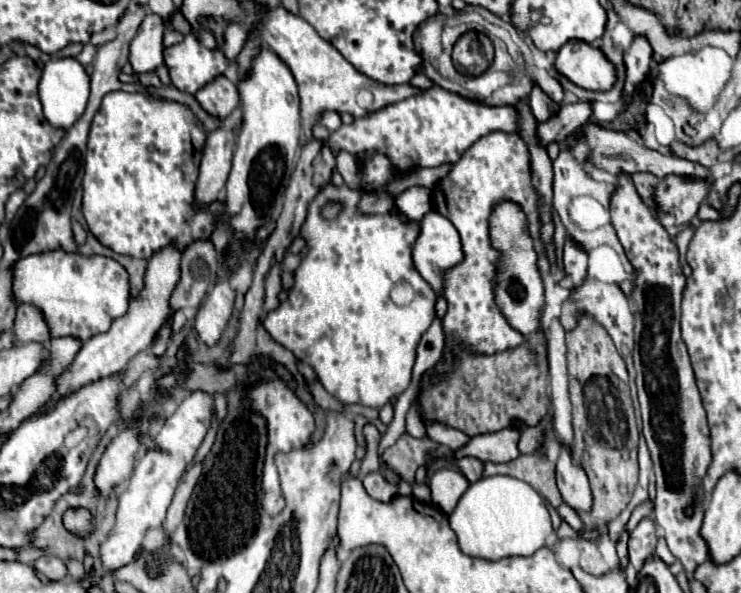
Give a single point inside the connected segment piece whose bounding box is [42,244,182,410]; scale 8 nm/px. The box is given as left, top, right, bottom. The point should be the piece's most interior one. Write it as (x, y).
(103, 355)

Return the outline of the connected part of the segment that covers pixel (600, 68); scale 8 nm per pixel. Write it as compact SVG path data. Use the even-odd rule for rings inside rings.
M570 40L558 50L556 70L584 90L606 92L616 80L614 66L604 58L604 54L580 40Z

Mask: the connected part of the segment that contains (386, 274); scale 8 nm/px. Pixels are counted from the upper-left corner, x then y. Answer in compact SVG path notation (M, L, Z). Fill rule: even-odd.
M332 184L326 186L326 188L312 200L312 204L310 204L310 208L308 208L308 218L306 218L306 222L304 222L304 226L302 226L302 232L300 232L300 234L306 238L310 250L308 250L308 254L304 256L300 268L294 272L296 282L294 282L294 286L292 286L292 290L290 290L286 302L282 302L280 308L272 310L272 312L266 316L264 328L268 330L268 334L270 334L276 342L280 342L280 344L286 346L288 350L292 350L294 356L296 356L298 360L310 364L310 366L314 368L314 372L318 374L322 386L324 386L332 396L336 396L340 402L346 402L346 404L356 402L356 404L370 404L370 406L374 406L374 408L382 408L382 406L388 404L392 398L398 398L398 396L408 388L408 384L410 384L418 340L420 340L420 336L430 328L432 320L436 318L436 316L434 316L436 292L432 292L432 286L430 286L430 284L416 272L416 268L412 266L412 256L410 256L410 252L412 252L412 244L414 244L414 240L416 240L416 236L418 236L418 232L420 232L420 224L418 224L418 222L408 222L408 224L406 224L406 222L402 222L402 218L400 218L398 214L360 216L360 214L356 214L356 204L358 204L358 200L360 200L360 192L352 192L352 190L348 190L346 186L334 188ZM328 202L342 204L340 214L338 214L336 218L332 218L332 220L328 220L328 218L322 216L322 208L324 208ZM400 282L408 284L412 287L413 291L416 292L416 296L413 297L412 302L410 302L408 306L396 306L396 304L390 300L392 284L394 287L395 284Z

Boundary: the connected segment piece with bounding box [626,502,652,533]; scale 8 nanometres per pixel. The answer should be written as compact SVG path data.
M648 502L648 504L642 504L642 506L638 506L634 512L632 513L627 525L626 530L630 533L634 530L637 524L645 517L651 516L652 514L652 502Z

